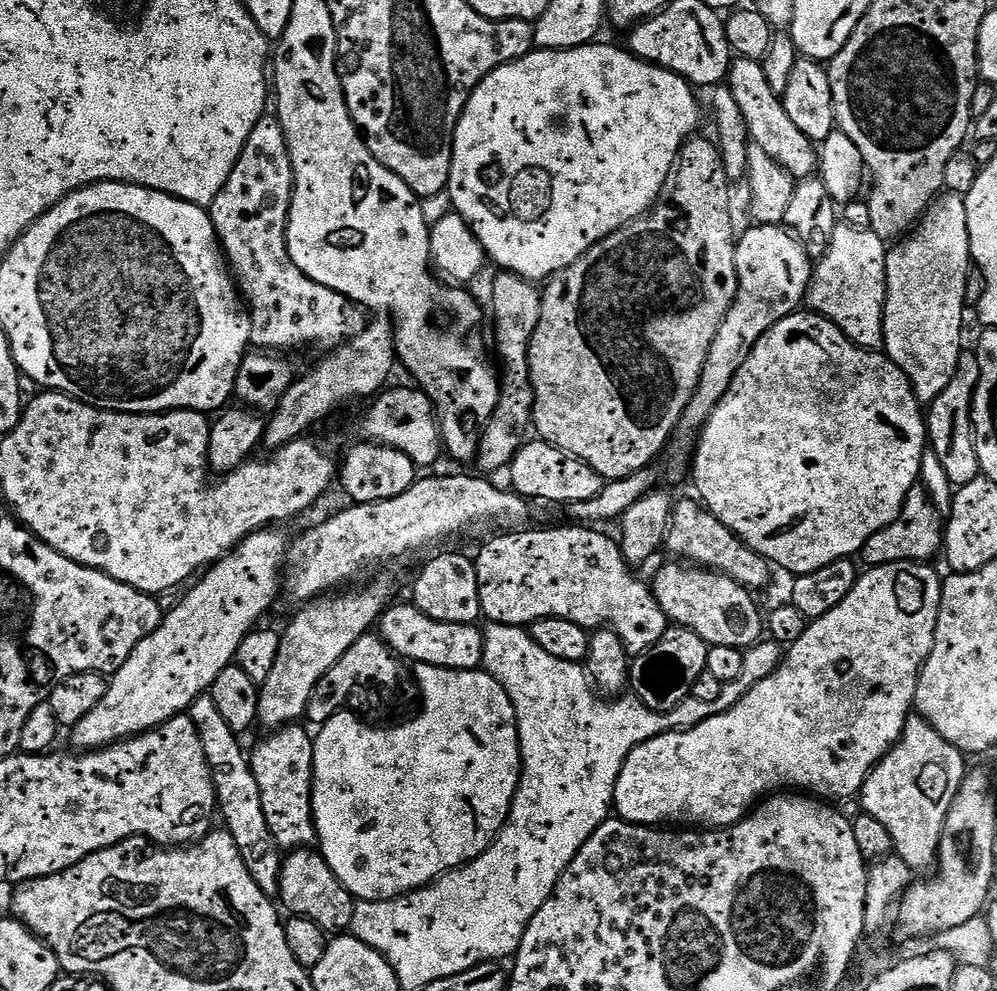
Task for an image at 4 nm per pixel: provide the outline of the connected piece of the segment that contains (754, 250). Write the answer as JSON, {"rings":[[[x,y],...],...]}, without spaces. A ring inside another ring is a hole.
{"rings":[[[756,224],[739,233],[736,241],[736,273],[738,274],[738,290],[736,291],[736,301],[732,304],[732,309],[724,316],[722,326],[714,338],[714,342],[708,351],[708,357],[704,363],[704,369],[700,375],[698,386],[690,398],[690,402],[684,411],[684,417],[680,419],[674,433],[674,448],[680,452],[691,453],[698,440],[698,430],[703,429],[708,420],[714,414],[718,402],[730,390],[742,362],[751,354],[752,347],[762,339],[775,324],[782,322],[782,318],[792,315],[805,303],[809,287],[812,282],[814,271],[813,257],[808,255],[803,244],[797,236],[792,235],[787,227],[776,225]]]}

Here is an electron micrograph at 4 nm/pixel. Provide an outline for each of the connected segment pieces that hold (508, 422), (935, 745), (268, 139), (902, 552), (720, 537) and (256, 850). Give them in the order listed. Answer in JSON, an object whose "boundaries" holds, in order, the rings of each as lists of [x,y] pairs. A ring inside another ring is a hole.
{"boundaries":[[[[503,270],[496,272],[496,277],[494,278],[494,298],[493,302],[490,305],[490,311],[492,311],[492,316],[496,319],[496,352],[500,355],[500,360],[504,363],[504,372],[502,368],[502,391],[500,393],[500,401],[498,402],[498,406],[494,410],[494,414],[492,415],[492,421],[488,423],[487,428],[484,430],[484,435],[480,438],[480,451],[478,453],[478,465],[480,464],[479,471],[484,474],[492,474],[488,472],[500,472],[509,467],[513,458],[516,456],[516,453],[520,451],[521,448],[524,447],[526,443],[526,437],[524,435],[527,434],[528,428],[530,432],[530,425],[533,423],[532,419],[532,407],[534,406],[534,402],[536,401],[536,395],[534,394],[534,390],[532,389],[532,375],[530,374],[530,362],[528,361],[528,346],[530,341],[534,338],[534,334],[538,330],[538,322],[542,318],[542,302],[540,301],[540,297],[542,295],[541,289],[537,287],[535,283],[531,280],[524,280],[521,276],[519,276],[516,272],[506,272]]],[[[913,714],[908,717],[900,741],[876,763],[872,773],[866,778],[862,789],[863,811],[878,818],[878,822],[886,826],[895,855],[900,855],[900,860],[906,867],[928,868],[931,864],[933,867],[937,863],[946,814],[964,781],[964,760],[965,753],[959,752],[953,744],[946,742],[946,738],[942,738],[942,734],[934,730],[934,726],[926,723],[923,716]]],[[[265,114],[261,116],[259,122],[254,126],[254,130],[250,130],[250,138],[246,142],[246,146],[242,150],[242,154],[238,158],[238,162],[230,174],[230,178],[226,178],[226,186],[222,186],[218,198],[214,198],[210,209],[212,224],[216,228],[216,239],[220,241],[221,249],[226,257],[226,263],[235,279],[236,287],[240,290],[240,295],[247,307],[248,315],[252,317],[251,343],[260,350],[308,348],[311,344],[316,348],[324,348],[323,350],[335,350],[339,348],[341,344],[345,343],[346,338],[353,335],[352,311],[354,311],[354,308],[342,294],[338,294],[334,290],[330,290],[326,286],[314,282],[309,276],[302,274],[302,270],[298,270],[298,266],[294,266],[294,262],[290,258],[290,250],[288,249],[288,215],[290,214],[290,206],[292,205],[293,186],[294,174],[292,173],[292,159],[290,158],[290,150],[286,142],[286,134],[282,130],[279,119],[277,119],[275,115]]],[[[917,486],[910,490],[910,494],[906,494],[906,502],[898,518],[865,542],[862,559],[865,560],[865,565],[873,568],[883,564],[901,564],[902,562],[918,564],[935,561],[935,556],[941,555],[945,531],[946,520],[941,509],[937,508],[932,501],[932,495],[928,493],[927,488]]],[[[684,500],[681,504],[679,501],[672,509],[672,525],[668,527],[666,541],[667,551],[672,551],[676,555],[673,557],[681,561],[729,576],[749,590],[766,587],[773,572],[768,561],[752,551],[740,537],[735,536],[703,503],[692,500]]],[[[205,694],[192,704],[190,715],[196,724],[198,734],[202,738],[204,753],[212,770],[212,781],[216,787],[218,812],[228,819],[226,831],[236,839],[242,860],[246,862],[246,870],[265,889],[276,890],[280,887],[280,871],[284,865],[282,850],[278,842],[274,842],[274,834],[270,834],[270,826],[266,822],[266,813],[262,810],[262,794],[258,790],[258,778],[254,778],[254,770],[249,753],[240,745],[241,737],[222,718],[214,698]]]]}

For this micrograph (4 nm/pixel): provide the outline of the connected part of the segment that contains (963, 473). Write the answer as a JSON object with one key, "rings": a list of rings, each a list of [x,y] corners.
{"rings":[[[961,351],[958,370],[954,378],[950,378],[950,386],[946,386],[946,390],[942,390],[942,394],[931,401],[926,412],[931,451],[940,459],[942,470],[946,470],[946,478],[953,489],[966,486],[980,476],[976,437],[972,427],[972,399],[979,381],[980,371],[975,351]]]}

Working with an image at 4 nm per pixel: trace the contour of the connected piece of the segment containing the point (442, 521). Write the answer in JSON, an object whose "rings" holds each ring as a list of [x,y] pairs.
{"rings":[[[483,475],[476,476],[428,476],[417,478],[406,490],[406,494],[398,494],[398,498],[390,498],[373,504],[353,503],[352,508],[332,516],[312,528],[300,541],[293,543],[290,555],[286,560],[286,592],[297,596],[300,602],[315,600],[333,590],[345,587],[347,580],[352,580],[363,568],[371,564],[384,564],[387,560],[400,560],[411,552],[420,552],[447,536],[456,536],[467,528],[476,528],[479,524],[512,524],[508,526],[524,526],[528,520],[529,501],[516,495],[507,487],[499,488],[491,484],[491,479]]]}

